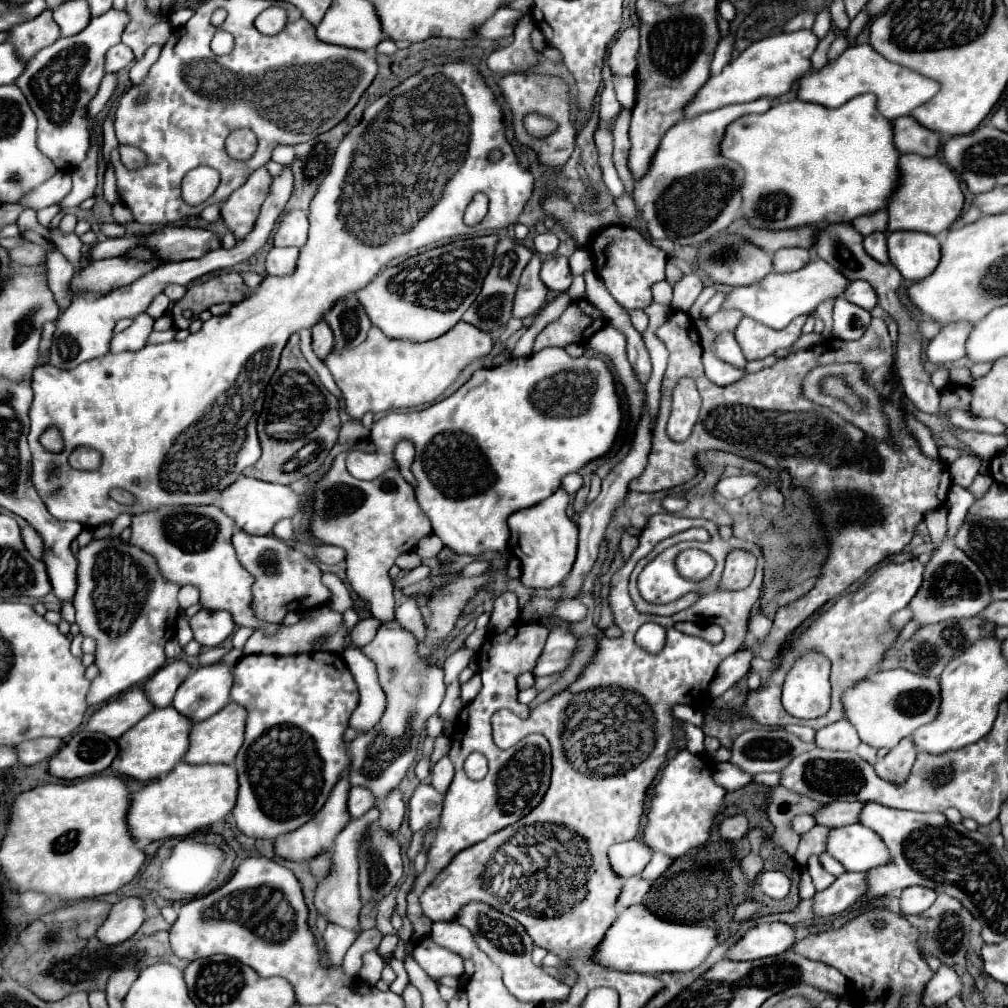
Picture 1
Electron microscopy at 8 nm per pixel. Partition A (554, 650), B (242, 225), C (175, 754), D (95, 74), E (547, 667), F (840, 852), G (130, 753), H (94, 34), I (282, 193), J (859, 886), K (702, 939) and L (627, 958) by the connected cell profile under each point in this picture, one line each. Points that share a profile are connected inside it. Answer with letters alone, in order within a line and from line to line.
A E
B
C G
D H
F
I
J
K L

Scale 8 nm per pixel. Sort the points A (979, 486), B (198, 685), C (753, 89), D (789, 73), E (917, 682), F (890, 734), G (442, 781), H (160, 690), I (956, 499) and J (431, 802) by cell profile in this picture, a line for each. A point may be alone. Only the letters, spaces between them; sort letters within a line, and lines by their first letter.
A
B
C D
E F
G
H
I
J

